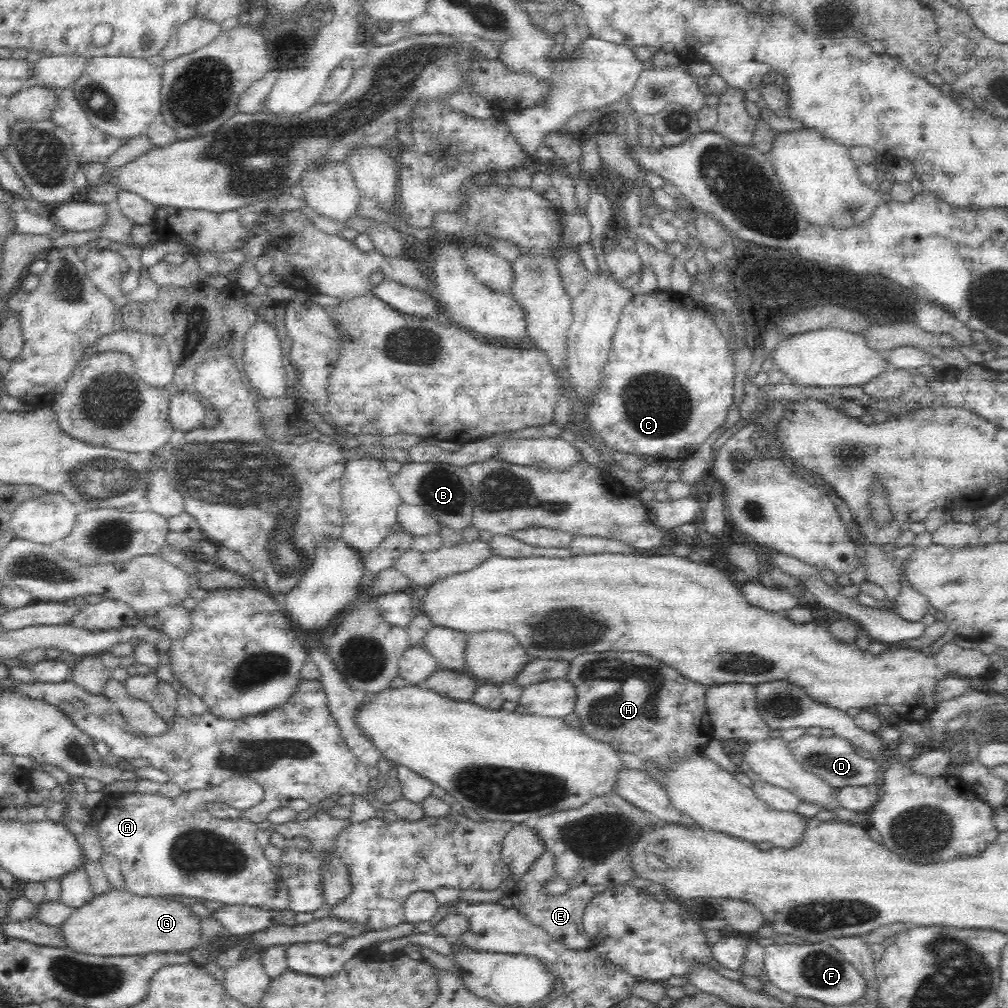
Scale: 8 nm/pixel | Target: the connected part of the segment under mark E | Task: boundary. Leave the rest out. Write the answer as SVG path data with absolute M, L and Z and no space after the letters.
M545 853L534 862L532 868L521 878L516 880L515 886L518 894L512 894L513 908L533 925L542 928L554 941L561 942L570 950L588 949L591 938L583 928L582 919L585 908L593 899L594 894L591 887L584 884L573 889L568 889L564 894L549 896L545 892L545 884L551 881L554 872L554 857L552 853Z

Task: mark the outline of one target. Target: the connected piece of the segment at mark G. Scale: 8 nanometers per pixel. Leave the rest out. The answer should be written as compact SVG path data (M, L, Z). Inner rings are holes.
M124 888L110 889L104 894L94 895L86 904L69 910L68 920L64 920L58 929L66 947L74 952L92 956L140 956L148 952L188 953L188 950L192 950L203 938L200 920L190 911L188 905L164 897L136 896Z

